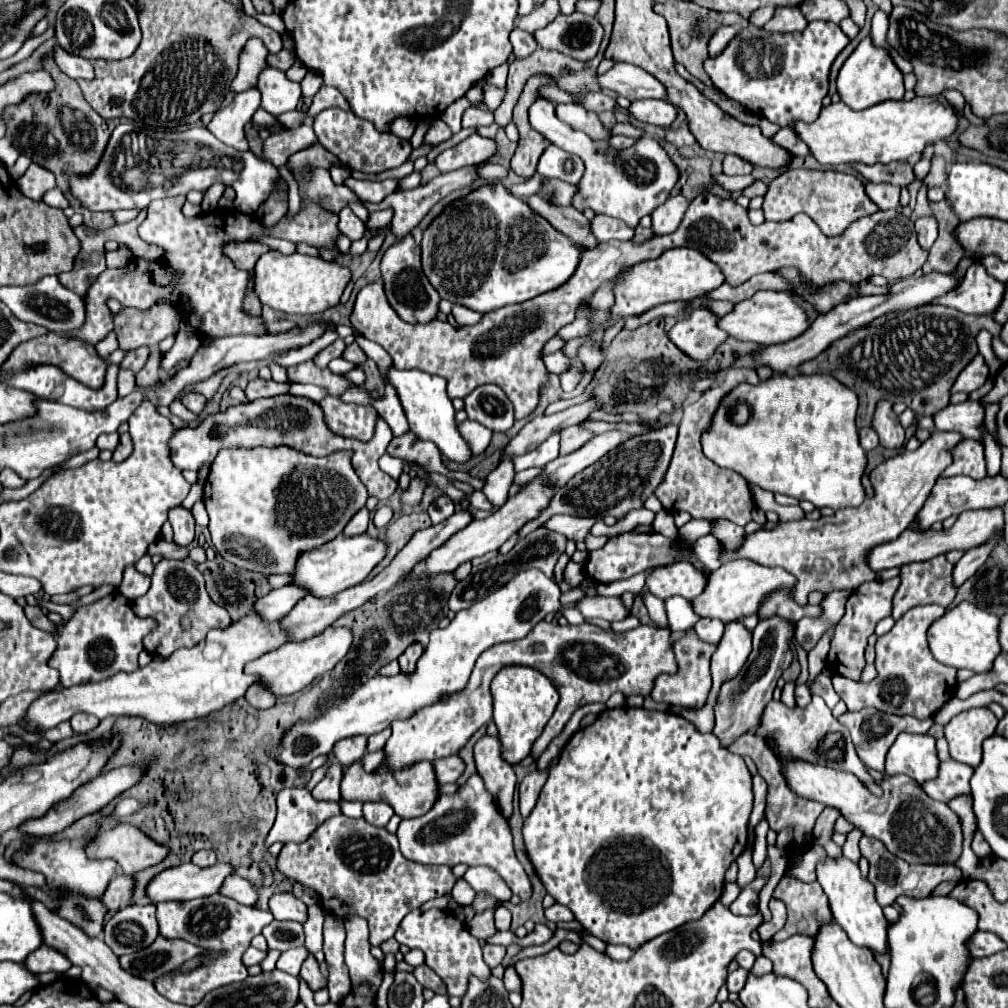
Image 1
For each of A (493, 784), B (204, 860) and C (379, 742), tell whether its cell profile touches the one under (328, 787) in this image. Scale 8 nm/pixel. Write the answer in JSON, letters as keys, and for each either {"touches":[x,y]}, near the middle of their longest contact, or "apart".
{"A":"apart","B":"apart","C":"apart"}

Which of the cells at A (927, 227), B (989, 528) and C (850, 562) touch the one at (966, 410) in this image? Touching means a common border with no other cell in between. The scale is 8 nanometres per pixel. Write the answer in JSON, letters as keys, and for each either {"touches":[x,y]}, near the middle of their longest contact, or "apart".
{"A":"apart","B":"apart","C":{"touches":[951,430]}}

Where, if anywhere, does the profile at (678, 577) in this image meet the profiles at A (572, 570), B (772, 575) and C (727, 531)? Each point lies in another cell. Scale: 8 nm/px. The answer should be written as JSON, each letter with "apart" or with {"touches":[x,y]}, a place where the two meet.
{"A":"apart","B":{"touches":[702,591]},"C":"apart"}

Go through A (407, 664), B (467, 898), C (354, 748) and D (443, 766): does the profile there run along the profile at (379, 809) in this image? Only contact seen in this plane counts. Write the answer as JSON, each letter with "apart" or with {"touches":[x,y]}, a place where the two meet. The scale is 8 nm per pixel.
{"A":"apart","B":"apart","C":"apart","D":"apart"}

